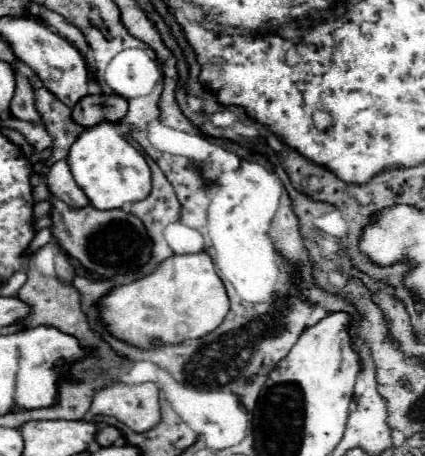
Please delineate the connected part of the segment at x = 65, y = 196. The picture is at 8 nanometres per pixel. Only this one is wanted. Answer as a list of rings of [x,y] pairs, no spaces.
[[[58,160],[50,166],[46,184],[54,196],[58,196],[62,202],[70,204],[72,208],[86,206],[86,196],[82,196],[82,190],[74,184],[74,178],[70,176],[70,168],[68,168],[66,160]]]

